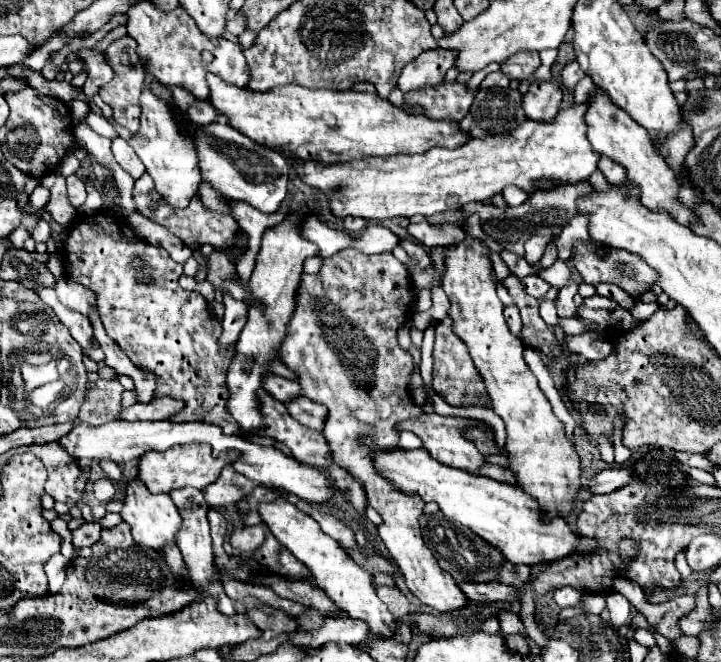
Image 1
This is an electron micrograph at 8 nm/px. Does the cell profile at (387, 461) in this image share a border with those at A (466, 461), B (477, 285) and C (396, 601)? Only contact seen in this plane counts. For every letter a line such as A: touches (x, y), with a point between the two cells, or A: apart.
A: touches (444, 464)
B: touches (538, 507)
C: apart

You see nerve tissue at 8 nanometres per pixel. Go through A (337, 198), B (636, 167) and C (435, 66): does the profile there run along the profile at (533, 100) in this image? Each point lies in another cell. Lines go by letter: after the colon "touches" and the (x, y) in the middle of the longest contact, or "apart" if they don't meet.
A: touches (541, 121)
B: apart
C: apart

